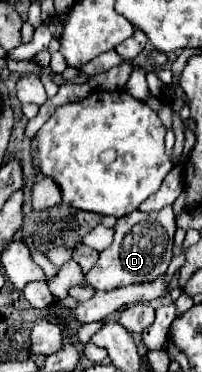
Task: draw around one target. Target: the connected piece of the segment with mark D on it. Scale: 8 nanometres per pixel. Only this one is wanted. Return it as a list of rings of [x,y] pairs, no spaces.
[[[172,206],[162,208],[160,212],[132,212],[130,216],[124,216],[116,222],[114,226],[114,242],[100,252],[98,262],[94,264],[94,270],[87,274],[81,272],[80,266],[70,260],[58,270],[56,278],[48,280],[48,286],[56,298],[66,298],[66,292],[70,286],[82,286],[82,282],[88,282],[96,290],[110,292],[112,288],[122,288],[130,284],[142,284],[142,282],[152,282],[158,276],[166,274],[166,268],[172,258],[172,248],[174,248],[174,212]]]

